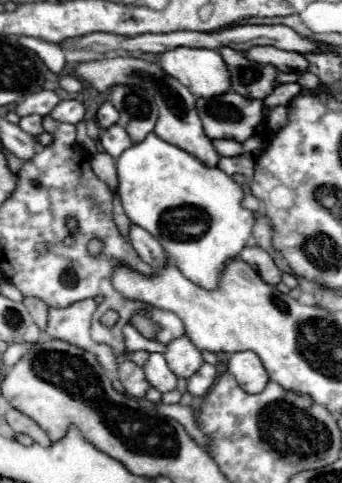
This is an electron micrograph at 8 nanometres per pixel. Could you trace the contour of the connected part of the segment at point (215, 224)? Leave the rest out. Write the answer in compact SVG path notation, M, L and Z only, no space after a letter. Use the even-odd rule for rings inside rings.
M148 134L144 142L124 150L124 154L116 162L116 170L120 182L118 194L130 222L142 226L152 236L156 236L170 256L172 264L176 264L188 280L208 290L216 288L224 264L240 254L252 234L254 214L240 204L244 198L242 188L220 168L206 166L190 152L184 152L182 148L160 140L156 134Z

